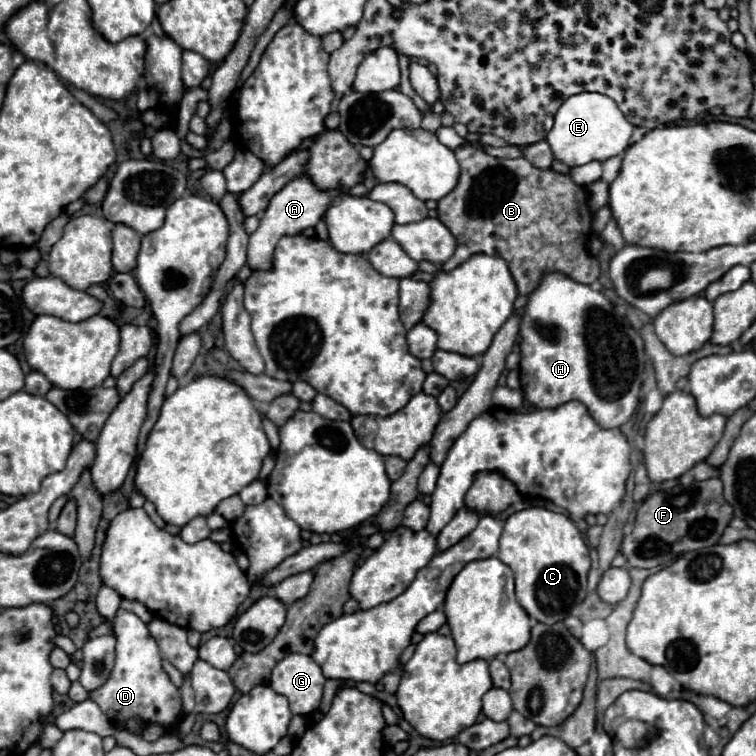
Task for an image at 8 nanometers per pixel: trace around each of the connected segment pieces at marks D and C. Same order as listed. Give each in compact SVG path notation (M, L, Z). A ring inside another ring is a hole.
M119 609L113 625L117 637L117 659L109 681L89 693L89 697L103 709L111 723L127 721L129 717L139 717L145 723L163 723L171 727L181 715L181 691L169 681L169 675L161 667L161 653L153 641L147 625L131 611Z
M545 507L513 513L505 521L497 557L515 573L519 605L539 623L553 625L563 621L571 607L581 603L587 593L587 571L591 567L589 549L579 529L565 513L555 513Z

